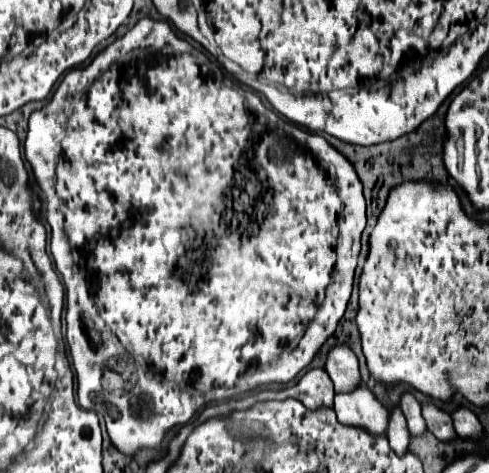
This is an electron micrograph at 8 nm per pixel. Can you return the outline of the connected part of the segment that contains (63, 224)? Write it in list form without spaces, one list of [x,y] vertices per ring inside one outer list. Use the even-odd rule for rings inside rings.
[[[143,17],[137,21],[135,27],[131,27],[123,37],[117,37],[111,45],[107,45],[103,51],[99,51],[92,62],[84,67],[74,68],[68,71],[62,81],[57,87],[57,91],[53,93],[51,101],[33,111],[31,117],[29,117],[29,129],[27,129],[27,139],[25,139],[25,159],[29,161],[31,165],[31,171],[33,171],[33,177],[35,177],[35,183],[39,185],[39,189],[45,193],[45,203],[47,203],[47,223],[51,225],[51,253],[53,253],[53,259],[55,259],[55,267],[57,271],[63,275],[63,283],[65,283],[65,289],[67,289],[67,313],[65,313],[65,321],[67,321],[67,343],[69,343],[69,351],[71,351],[71,357],[73,357],[73,367],[75,367],[75,373],[77,373],[77,381],[79,381],[79,387],[77,387],[77,397],[79,397],[79,405],[83,409],[93,409],[97,413],[101,413],[107,421],[107,433],[109,433],[109,439],[111,439],[111,445],[123,453],[125,457],[133,457],[137,451],[141,449],[159,449],[165,435],[173,429],[173,427],[181,427],[181,425],[187,425],[199,409],[203,409],[207,403],[211,401],[223,401],[223,399],[231,399],[235,395],[241,395],[241,393],[247,393],[247,391],[253,391],[261,385],[269,385],[269,383],[289,383],[293,381],[311,361],[313,357],[319,353],[321,345],[335,333],[337,329],[337,323],[339,319],[343,317],[348,301],[351,296],[351,289],[353,289],[353,275],[355,275],[355,267],[357,267],[357,257],[359,257],[359,249],[357,249],[357,237],[345,237],[345,241],[341,241],[341,221],[367,221],[365,217],[365,197],[363,197],[363,185],[357,177],[357,171],[353,167],[353,163],[343,155],[339,153],[333,145],[329,145],[323,137],[319,135],[311,135],[307,133],[305,129],[297,127],[295,123],[291,121],[285,121],[285,119],[275,119],[271,117],[271,113],[261,113],[265,115],[259,117],[257,111],[251,111],[249,107],[245,107],[245,95],[237,93],[235,87],[231,87],[235,81],[231,81],[229,77],[225,77],[225,73],[221,71],[221,67],[217,67],[215,63],[211,63],[209,59],[201,59],[197,55],[199,51],[189,45],[185,39],[181,39],[167,21],[155,21],[155,19],[149,19],[149,17]],[[337,213],[341,213],[341,219],[339,219],[339,243],[337,243]]]

